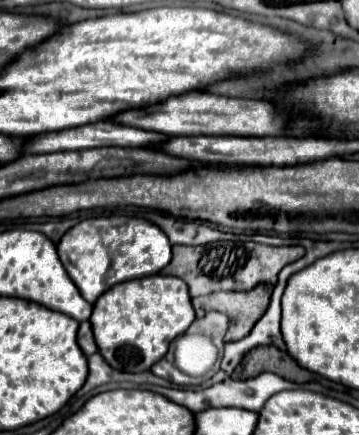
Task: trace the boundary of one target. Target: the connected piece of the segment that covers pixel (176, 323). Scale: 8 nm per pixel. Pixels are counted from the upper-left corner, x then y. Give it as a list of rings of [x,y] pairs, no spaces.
[[[146,276],[116,284],[104,292],[90,316],[98,352],[114,370],[120,372],[146,372],[166,352],[170,342],[184,334],[194,322],[194,308],[184,280],[176,276]]]

